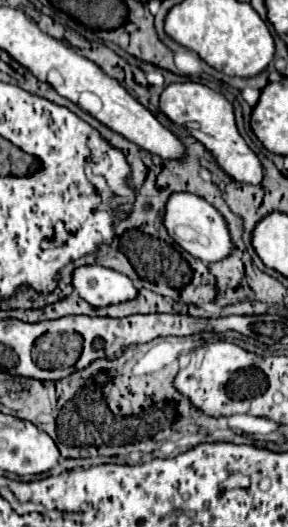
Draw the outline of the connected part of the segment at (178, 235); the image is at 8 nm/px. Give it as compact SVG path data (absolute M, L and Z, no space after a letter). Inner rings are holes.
M174 193L168 199L166 213L164 213L164 223L166 223L166 229L168 229L170 237L184 251L188 251L190 255L198 257L206 265L218 263L218 261L226 259L234 251L234 243L230 239L230 231L228 231L226 219L222 217L222 213L216 207L212 207L202 197L196 197L192 193Z

